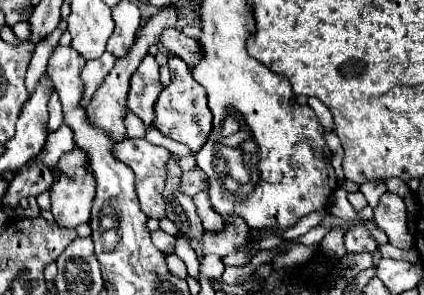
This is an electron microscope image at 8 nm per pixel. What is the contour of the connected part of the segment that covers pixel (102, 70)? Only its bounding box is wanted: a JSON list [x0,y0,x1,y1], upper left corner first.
[79,52,115,108]

